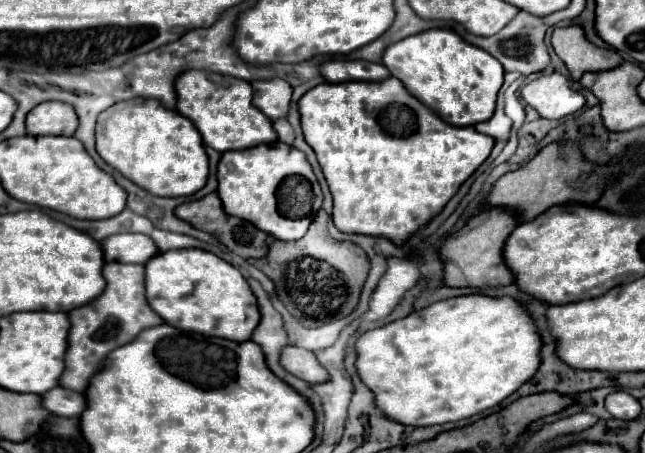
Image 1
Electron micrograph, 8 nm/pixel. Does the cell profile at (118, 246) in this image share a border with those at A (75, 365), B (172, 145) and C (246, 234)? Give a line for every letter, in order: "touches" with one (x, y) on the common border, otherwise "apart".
A: touches (125, 262)
B: apart
C: apart

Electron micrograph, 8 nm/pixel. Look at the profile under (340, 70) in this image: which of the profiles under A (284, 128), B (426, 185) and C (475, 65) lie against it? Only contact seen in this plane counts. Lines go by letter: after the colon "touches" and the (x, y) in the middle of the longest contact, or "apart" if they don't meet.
A: apart
B: touches (357, 80)
C: touches (386, 68)

